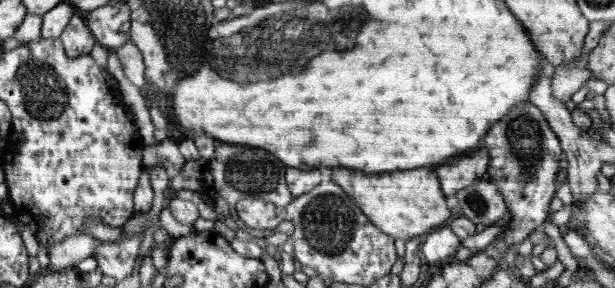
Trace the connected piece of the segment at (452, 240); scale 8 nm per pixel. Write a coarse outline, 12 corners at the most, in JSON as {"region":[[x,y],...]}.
{"region":[[442,226],[423,238],[421,252],[433,268],[462,246]]}

